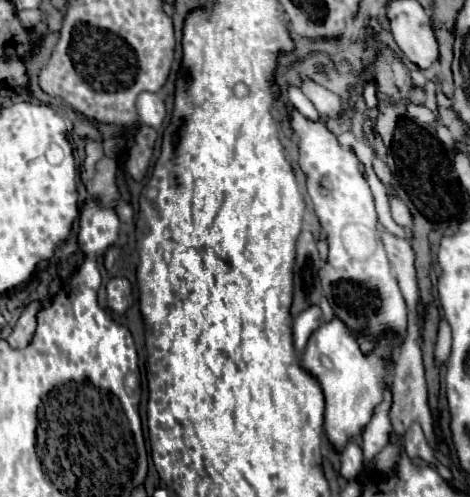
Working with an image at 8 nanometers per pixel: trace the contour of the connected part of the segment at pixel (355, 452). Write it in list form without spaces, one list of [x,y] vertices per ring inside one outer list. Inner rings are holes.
[[[348,443],[344,453],[340,455],[340,475],[346,481],[354,481],[362,469],[362,449],[354,443]]]

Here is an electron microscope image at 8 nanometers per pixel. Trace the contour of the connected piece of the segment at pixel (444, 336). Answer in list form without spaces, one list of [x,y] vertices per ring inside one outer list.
[[[446,319],[440,321],[440,327],[438,327],[438,341],[436,341],[436,365],[442,365],[448,361],[448,355],[450,355],[450,345],[452,345],[452,335],[450,335],[450,325]]]

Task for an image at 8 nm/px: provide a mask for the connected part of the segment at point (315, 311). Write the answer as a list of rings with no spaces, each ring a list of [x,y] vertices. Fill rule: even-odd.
[[[310,307],[310,309],[306,309],[304,313],[300,313],[300,315],[294,319],[292,337],[294,337],[296,357],[302,355],[308,337],[310,337],[318,327],[322,327],[322,323],[324,323],[324,317],[322,317],[320,307]]]

